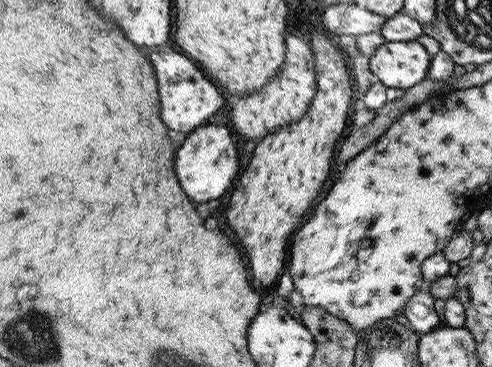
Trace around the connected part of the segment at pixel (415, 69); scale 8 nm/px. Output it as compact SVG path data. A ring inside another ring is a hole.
M387 41L375 49L369 66L387 88L408 89L427 76L431 56L420 41Z

